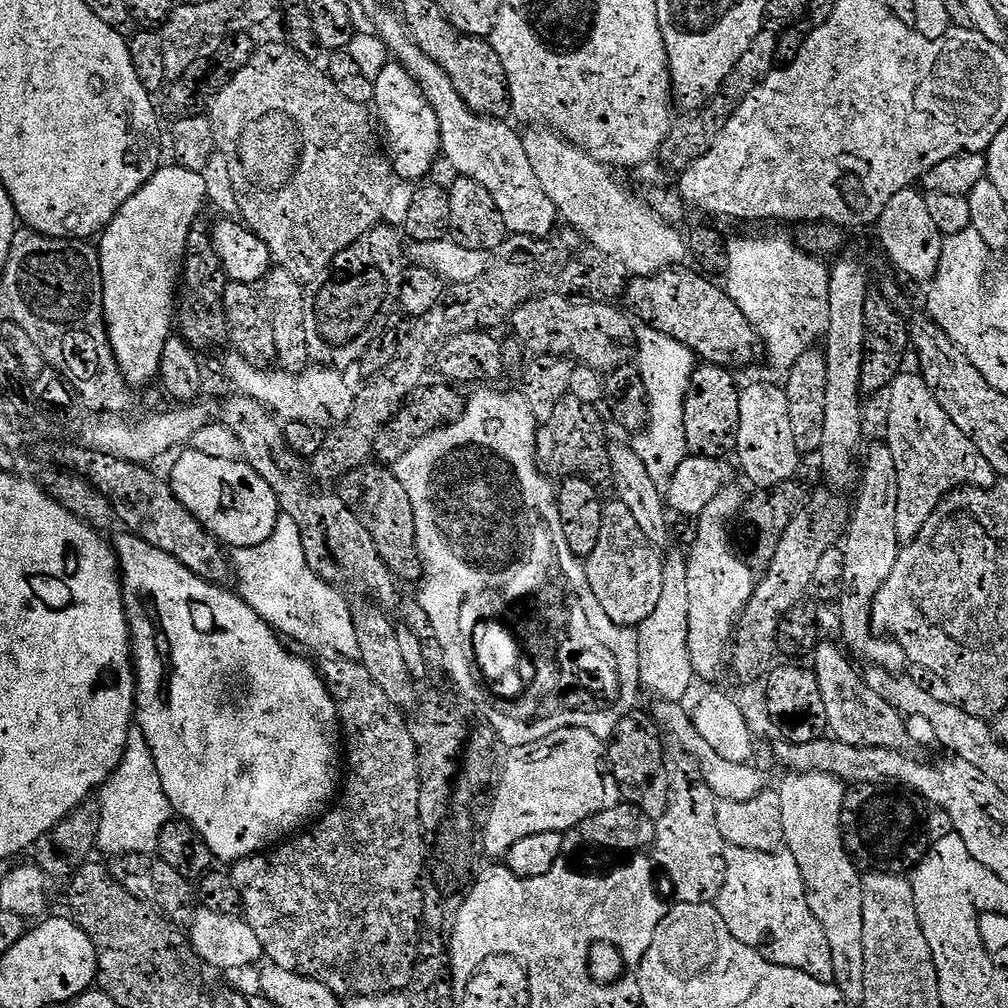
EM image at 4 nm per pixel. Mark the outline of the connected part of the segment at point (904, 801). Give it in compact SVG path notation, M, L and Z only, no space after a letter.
M889 783L854 784L845 791L840 833L848 856L861 869L904 876L924 861L930 844L927 839L924 841L924 828L908 796L905 789Z

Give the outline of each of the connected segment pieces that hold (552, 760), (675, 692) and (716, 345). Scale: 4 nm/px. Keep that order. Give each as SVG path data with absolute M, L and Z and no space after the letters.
M563 726L548 733L546 738L518 746L507 753L508 761L503 761L499 775L504 779L500 798L497 800L491 824L488 827L488 852L498 852L507 857L510 846L521 838L530 838L530 834L547 832L567 833L567 828L579 829L580 823L594 814L621 803L621 795L616 779L610 772L610 764L604 761L605 741L602 741L586 729Z
M669 547L663 555L661 597L649 618L637 625L639 644L639 676L641 685L656 692L661 699L681 703L692 682L694 672L688 650L687 553L683 548Z
M673 270L660 279L633 282L628 294L629 303L645 320L650 320L655 329L686 346L704 364L737 370L754 363L756 355L762 352L760 336L746 314L738 310L731 295L727 291L724 293L718 285L711 284L704 276L680 271L684 270Z

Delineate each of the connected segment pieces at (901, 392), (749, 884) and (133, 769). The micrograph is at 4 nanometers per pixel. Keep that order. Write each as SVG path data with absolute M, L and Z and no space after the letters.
M901 371L886 389L888 396L888 436L886 443L890 453L894 456L894 465L897 471L897 538L901 545L908 544L919 534L922 526L934 514L937 505L946 499L951 492L958 488L971 486L973 488L991 488L998 477L996 471L982 458L978 446L950 422L946 410L938 406L934 394L926 386L923 376L915 371Z
M748 850L747 852L732 852L732 856L724 857L726 858L724 885L714 903L718 914L722 914L722 922L726 922L730 934L734 934L734 938L742 938L742 942L750 942L752 948L754 942L758 942L768 930L774 930L774 942L766 946L765 954L771 964L798 970L802 970L802 966L806 964L824 964L824 981L834 981L830 946L822 944L822 936L826 934L820 934L818 926L814 926L814 914L808 905L808 889L804 886L804 880L800 876L800 867L794 854L787 850L777 852Z
M139 726L128 729L128 744L124 748L122 762L112 777L99 789L100 817L97 832L97 849L113 857L122 855L157 853L163 828L173 819L174 813L162 790L162 778L158 778L158 766L154 754Z

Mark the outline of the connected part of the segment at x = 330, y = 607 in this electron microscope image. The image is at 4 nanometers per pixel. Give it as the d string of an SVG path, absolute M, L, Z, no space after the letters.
M281 514L274 526L274 534L270 534L266 542L235 549L231 553L230 563L234 569L235 583L240 583L238 595L281 637L289 641L297 640L300 646L310 650L310 626L316 626L310 624L310 612L318 612L322 622L354 618L354 612L334 585L327 584L328 580L319 573L312 576L305 567L297 528L293 518Z

